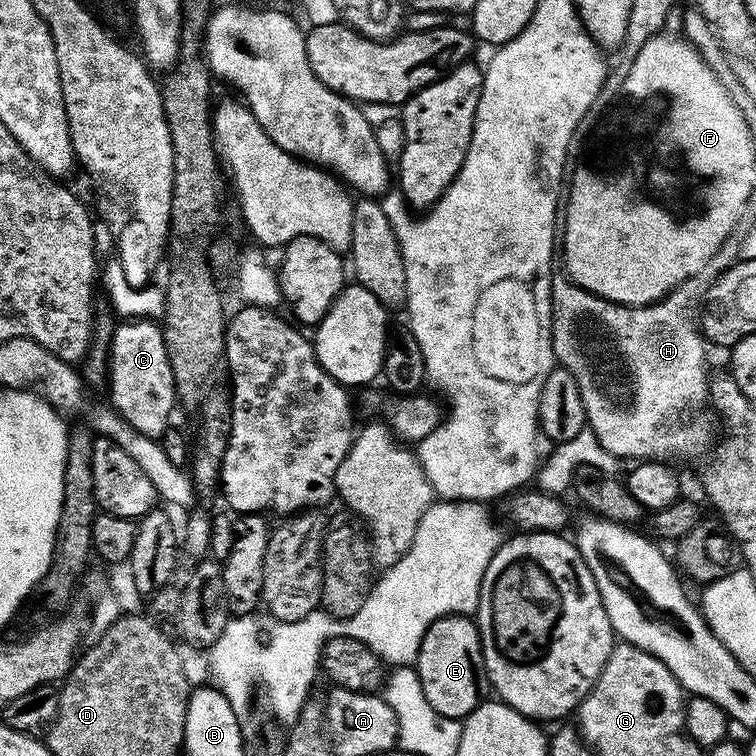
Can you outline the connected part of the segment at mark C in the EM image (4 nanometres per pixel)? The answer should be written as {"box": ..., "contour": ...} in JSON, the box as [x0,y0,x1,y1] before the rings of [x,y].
{"box":[107,318,178,440],"contour":[[[128,318],[117,323],[112,332],[111,353],[108,358],[108,381],[107,389],[112,390],[111,407],[116,413],[138,434],[146,434],[151,440],[159,440],[170,427],[168,415],[172,412],[172,407],[177,407],[178,397],[176,395],[176,383],[174,374],[170,366],[170,358],[166,350],[163,327],[152,318]]]}

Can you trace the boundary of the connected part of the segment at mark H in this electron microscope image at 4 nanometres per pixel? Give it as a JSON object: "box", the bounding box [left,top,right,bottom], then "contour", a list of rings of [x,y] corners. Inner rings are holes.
{"box":[552,271,710,462],"contour":[[[553,271],[552,345],[557,365],[565,368],[574,382],[578,382],[587,427],[602,447],[617,458],[631,462],[676,460],[684,448],[680,439],[687,432],[702,431],[708,424],[706,405],[710,400],[710,376],[704,373],[706,341],[692,309],[692,292],[696,292],[696,288],[700,288],[700,280],[688,284],[684,292],[676,289],[669,292],[654,304],[628,308],[584,291],[573,280],[567,279],[563,271]]]}

